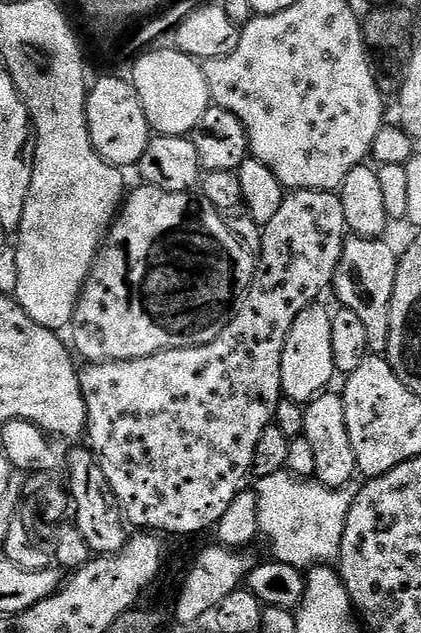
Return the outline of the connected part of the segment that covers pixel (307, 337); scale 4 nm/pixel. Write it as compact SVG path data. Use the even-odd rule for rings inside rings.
M319 302L310 304L305 310L301 310L301 314L297 314L297 322L293 322L289 338L285 338L285 354L281 354L282 395L304 406L328 391L330 384L327 383L337 376L333 362L332 309L322 308L321 305Z

